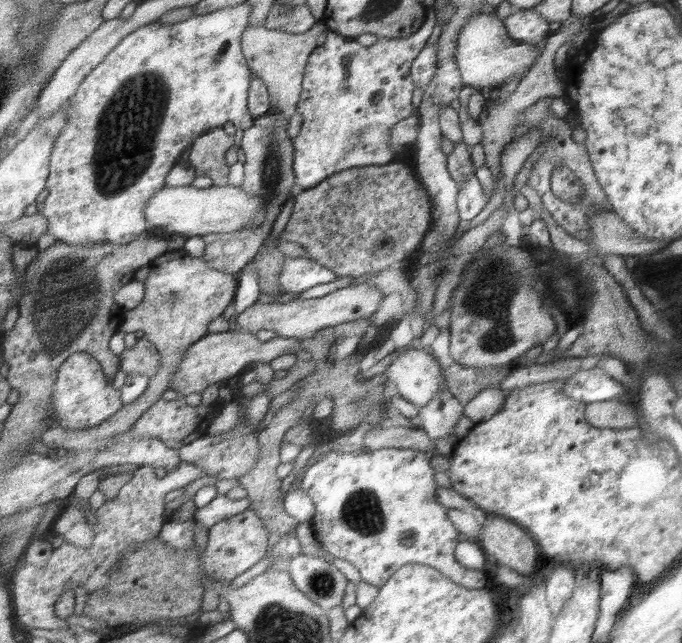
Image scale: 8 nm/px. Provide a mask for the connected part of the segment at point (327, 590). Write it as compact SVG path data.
M307 554L295 556L291 560L289 572L291 572L295 586L301 592L309 594L309 598L321 604L327 612L343 604L345 590L347 590L347 578L337 566L325 562L325 558L307 556Z

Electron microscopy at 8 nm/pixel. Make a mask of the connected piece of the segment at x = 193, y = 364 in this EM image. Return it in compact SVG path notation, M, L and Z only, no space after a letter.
M221 332L221 334L209 334L203 340L199 340L185 356L185 362L181 364L181 370L171 382L173 390L179 390L183 398L187 394L205 394L209 386L227 384L229 378L243 372L249 364L257 366L259 362L273 362L285 354L295 354L297 350L303 350L303 340L297 338L273 338L269 342L261 342L257 334L251 332Z

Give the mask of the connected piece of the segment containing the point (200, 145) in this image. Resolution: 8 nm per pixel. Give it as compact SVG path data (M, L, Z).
M213 128L195 142L195 148L191 152L191 164L211 176L215 180L215 186L227 186L231 166L227 164L225 154L233 144L233 136L229 136L223 128Z

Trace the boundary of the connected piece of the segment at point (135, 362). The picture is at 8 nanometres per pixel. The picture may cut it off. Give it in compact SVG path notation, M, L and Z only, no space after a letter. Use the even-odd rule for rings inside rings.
M147 338L139 340L139 344L133 350L127 350L123 354L123 372L127 376L149 376L153 378L159 372L159 366L163 364L163 356L157 350L157 346L153 346L153 342L149 342Z

